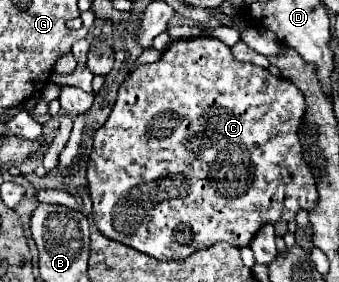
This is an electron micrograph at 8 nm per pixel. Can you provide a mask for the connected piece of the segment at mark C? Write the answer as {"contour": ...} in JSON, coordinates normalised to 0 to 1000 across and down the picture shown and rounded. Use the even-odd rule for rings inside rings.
{"contour":[[[560,135],[507,149],[466,220],[413,227],[378,262],[348,319],[348,355],[330,383],[330,404],[319,411],[313,440],[277,475],[277,511],[260,560],[260,681],[271,709],[277,801],[313,844],[372,865],[466,922],[537,922],[649,851],[667,851],[702,879],[732,872],[749,830],[785,787],[814,787],[826,773],[855,780],[885,738],[920,738],[932,723],[932,645],[891,560],[891,518],[873,475],[897,390],[903,362],[879,305],[832,270],[802,270],[785,241],[684,213],[678,170],[643,135]]]}

